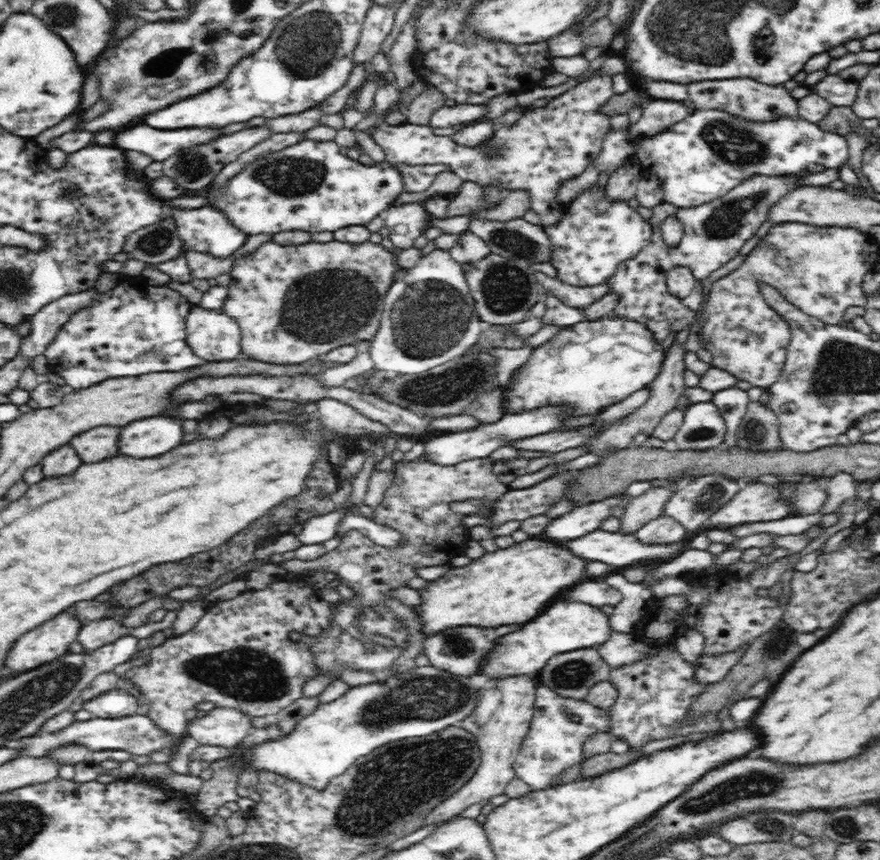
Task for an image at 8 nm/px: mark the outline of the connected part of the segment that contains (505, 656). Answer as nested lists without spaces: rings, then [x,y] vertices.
[[[566,600],[553,604],[552,608],[548,608],[548,612],[541,612],[528,624],[495,627],[493,630],[498,642],[492,650],[492,656],[488,655],[478,666],[480,674],[488,676],[488,680],[531,675],[543,668],[555,654],[578,648],[596,649],[596,646],[610,638],[610,618],[600,611],[600,607]]]

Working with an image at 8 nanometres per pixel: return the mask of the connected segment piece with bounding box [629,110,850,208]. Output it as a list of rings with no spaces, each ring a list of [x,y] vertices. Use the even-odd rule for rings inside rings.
[[[704,110],[694,112],[688,120],[680,124],[672,124],[670,128],[652,137],[636,136],[631,139],[634,154],[629,163],[639,166],[641,170],[651,170],[660,182],[664,203],[678,208],[690,208],[705,205],[719,196],[726,195],[732,188],[739,186],[754,175],[785,176],[797,175],[801,171],[822,165],[837,168],[848,161],[848,144],[844,135],[828,132],[816,122],[804,120],[802,117],[780,117],[773,121],[744,121],[740,117],[732,117],[722,110]]]

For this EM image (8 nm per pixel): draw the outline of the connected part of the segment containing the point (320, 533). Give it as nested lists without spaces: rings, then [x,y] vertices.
[[[350,501],[344,502],[344,504],[340,504],[340,507],[336,507],[334,511],[329,511],[328,513],[301,521],[303,528],[297,535],[298,540],[303,545],[311,545],[320,544],[334,538],[339,532],[342,520],[348,516],[348,513],[354,513],[355,516],[364,517],[364,514],[360,512],[359,508],[353,508],[351,506],[356,505],[353,505]]]

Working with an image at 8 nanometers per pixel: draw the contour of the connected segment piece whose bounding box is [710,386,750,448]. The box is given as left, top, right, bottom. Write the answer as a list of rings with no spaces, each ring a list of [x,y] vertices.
[[[734,386],[726,388],[726,390],[714,392],[710,401],[719,409],[728,428],[724,442],[721,442],[718,448],[737,446],[736,430],[740,426],[740,420],[742,420],[744,412],[746,412],[748,402],[750,402],[748,394],[745,390]]]

